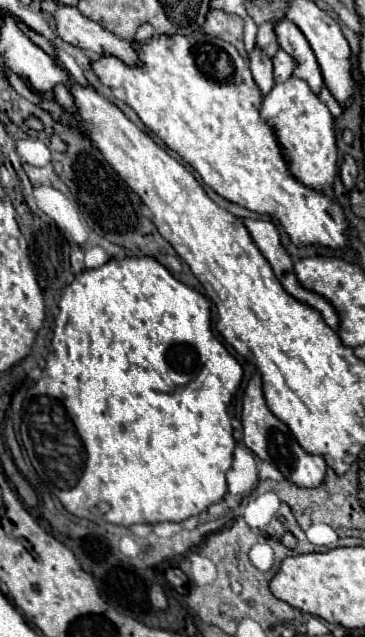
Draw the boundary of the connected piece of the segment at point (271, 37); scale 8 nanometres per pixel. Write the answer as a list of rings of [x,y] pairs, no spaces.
[[[267,21],[267,23],[263,23],[263,25],[259,27],[259,33],[257,33],[257,45],[259,45],[269,57],[273,57],[273,55],[279,51],[277,35],[275,35],[275,31],[273,31],[275,25],[277,25],[275,21]]]

